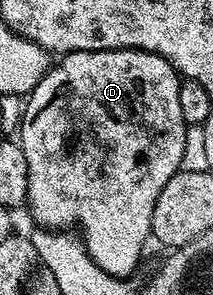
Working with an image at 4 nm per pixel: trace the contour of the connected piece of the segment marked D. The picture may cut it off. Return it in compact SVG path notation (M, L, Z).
M85 50L61 55L36 84L36 88L25 99L26 111L22 114L22 138L20 145L28 160L28 211L35 218L39 227L76 228L82 226L81 237L91 257L112 277L129 279L138 266L138 257L146 246L146 238L151 237L152 208L156 208L156 196L164 192L164 184L182 169L184 156L184 136L186 121L180 108L180 84L183 79L164 56L147 50Z

